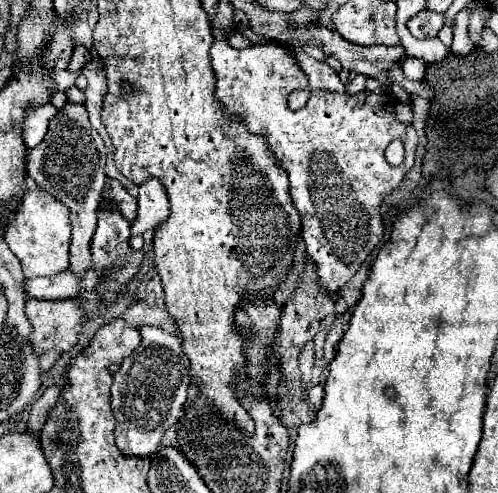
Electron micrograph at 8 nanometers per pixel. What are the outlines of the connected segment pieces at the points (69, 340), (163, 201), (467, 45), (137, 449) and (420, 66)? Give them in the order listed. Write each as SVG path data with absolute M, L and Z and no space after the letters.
M32 298L26 302L26 314L28 314L28 320L32 322L30 342L40 360L40 368L50 370L64 352L68 352L72 346L78 344L78 336L82 332L82 326L86 324L86 312L78 300L68 298L60 302L48 302L48 300Z
M156 178L146 180L140 184L138 194L138 216L132 224L132 234L144 234L146 230L158 228L170 214L170 202L168 194L162 182Z
M464 8L458 18L456 18L456 26L454 26L454 42L452 42L452 52L458 56L466 56L474 50L474 42L470 40L466 28L468 28L468 20L470 20L470 8Z
M142 326L140 346L122 362L110 388L110 406L116 418L114 442L126 456L148 458L160 446L164 432L176 422L186 402L190 384L190 362L182 350L182 338L160 328Z
M406 58L404 64L402 64L402 70L404 70L406 78L410 78L410 80L422 80L426 64L422 60L418 60L418 58Z

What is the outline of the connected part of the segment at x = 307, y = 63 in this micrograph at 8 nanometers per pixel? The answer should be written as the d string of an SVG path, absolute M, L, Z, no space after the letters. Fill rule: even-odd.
M296 50L296 62L304 70L309 81L309 88L327 89L345 93L345 85L341 82L338 73L326 62L316 60L300 50Z

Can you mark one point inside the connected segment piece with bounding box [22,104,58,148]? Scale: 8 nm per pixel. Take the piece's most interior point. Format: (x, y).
(34, 127)

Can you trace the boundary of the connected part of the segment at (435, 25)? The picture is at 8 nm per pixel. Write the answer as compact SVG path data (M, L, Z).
M420 10L416 16L412 16L412 18L406 22L408 30L412 32L412 36L416 36L416 38L420 38L420 40L422 40L422 38L432 38L432 36L436 36L436 34L440 32L442 24L444 24L444 16L434 14L434 12L428 12L428 10Z

